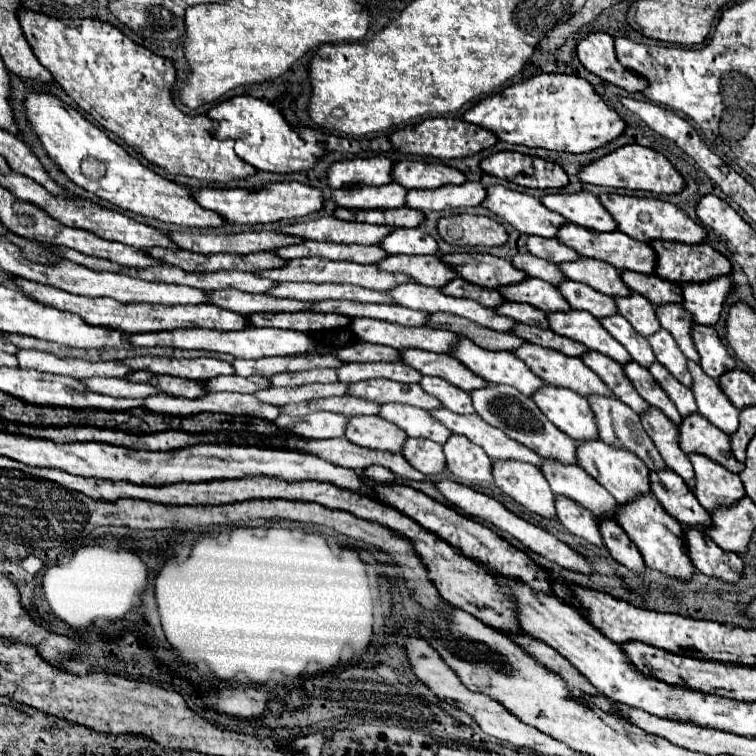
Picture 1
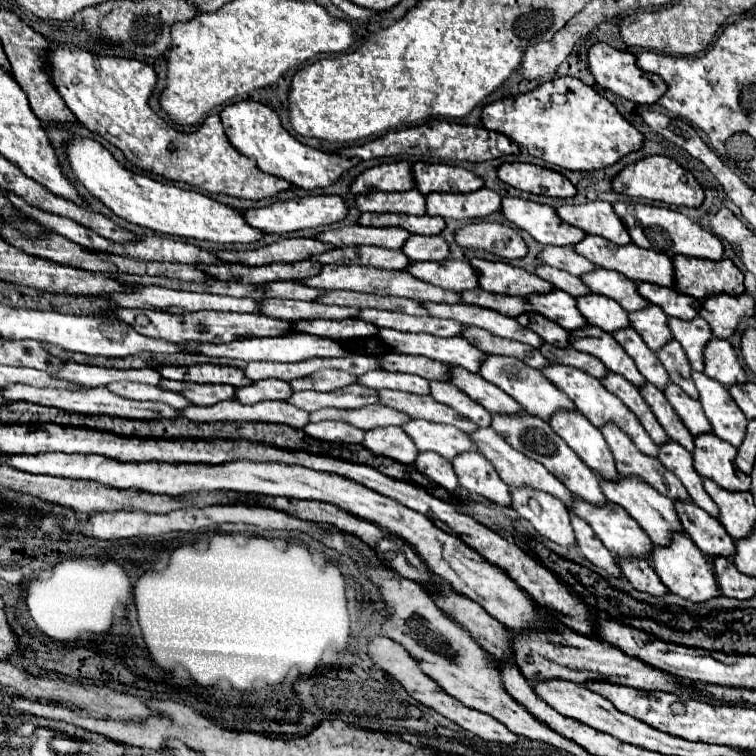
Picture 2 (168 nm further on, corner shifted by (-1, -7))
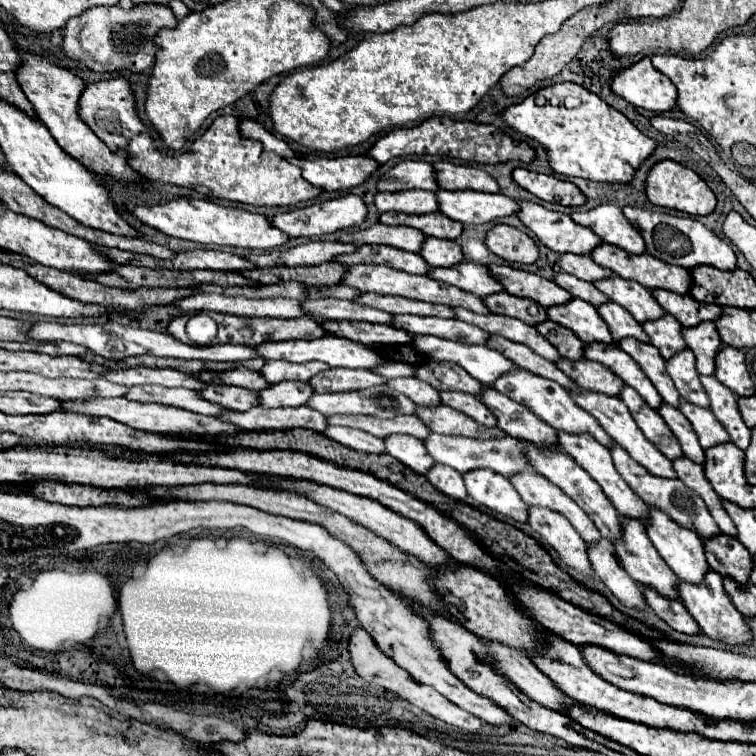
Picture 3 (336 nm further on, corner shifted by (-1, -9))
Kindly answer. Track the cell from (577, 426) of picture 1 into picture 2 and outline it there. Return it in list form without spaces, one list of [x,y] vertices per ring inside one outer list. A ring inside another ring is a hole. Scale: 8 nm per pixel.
[[[557,410],[549,418],[549,424],[569,444],[569,448],[599,476],[607,480],[615,480],[619,476],[601,430],[595,428],[581,412]]]

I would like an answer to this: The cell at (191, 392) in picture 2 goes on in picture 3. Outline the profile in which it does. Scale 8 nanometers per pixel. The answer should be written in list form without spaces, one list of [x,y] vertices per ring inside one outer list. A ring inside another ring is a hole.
[[[219,386],[219,404],[227,410],[245,412],[259,404],[259,394],[237,386]]]

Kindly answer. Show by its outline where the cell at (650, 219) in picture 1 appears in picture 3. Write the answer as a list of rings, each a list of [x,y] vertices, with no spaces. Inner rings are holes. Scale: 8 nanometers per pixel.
[[[631,206],[623,208],[623,214],[641,232],[641,236],[647,244],[647,252],[667,264],[677,264],[683,268],[695,268],[695,266],[707,264],[717,270],[735,270],[737,268],[737,256],[735,256],[733,248],[725,240],[721,240],[715,232],[707,230],[699,220],[631,208]]]

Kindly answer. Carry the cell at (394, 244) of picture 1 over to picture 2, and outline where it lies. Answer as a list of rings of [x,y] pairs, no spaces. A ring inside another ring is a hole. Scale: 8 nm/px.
[[[409,236],[401,248],[409,260],[445,260],[449,246],[441,236]]]

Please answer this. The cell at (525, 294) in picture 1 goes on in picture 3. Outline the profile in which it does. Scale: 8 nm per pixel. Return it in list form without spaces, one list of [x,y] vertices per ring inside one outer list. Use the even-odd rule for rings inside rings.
[[[573,298],[569,304],[561,304],[555,308],[547,308],[549,320],[573,330],[585,344],[591,342],[603,342],[603,344],[615,344],[615,340],[609,336],[609,328],[605,328],[605,322],[601,320],[595,306],[589,306],[589,302]]]

